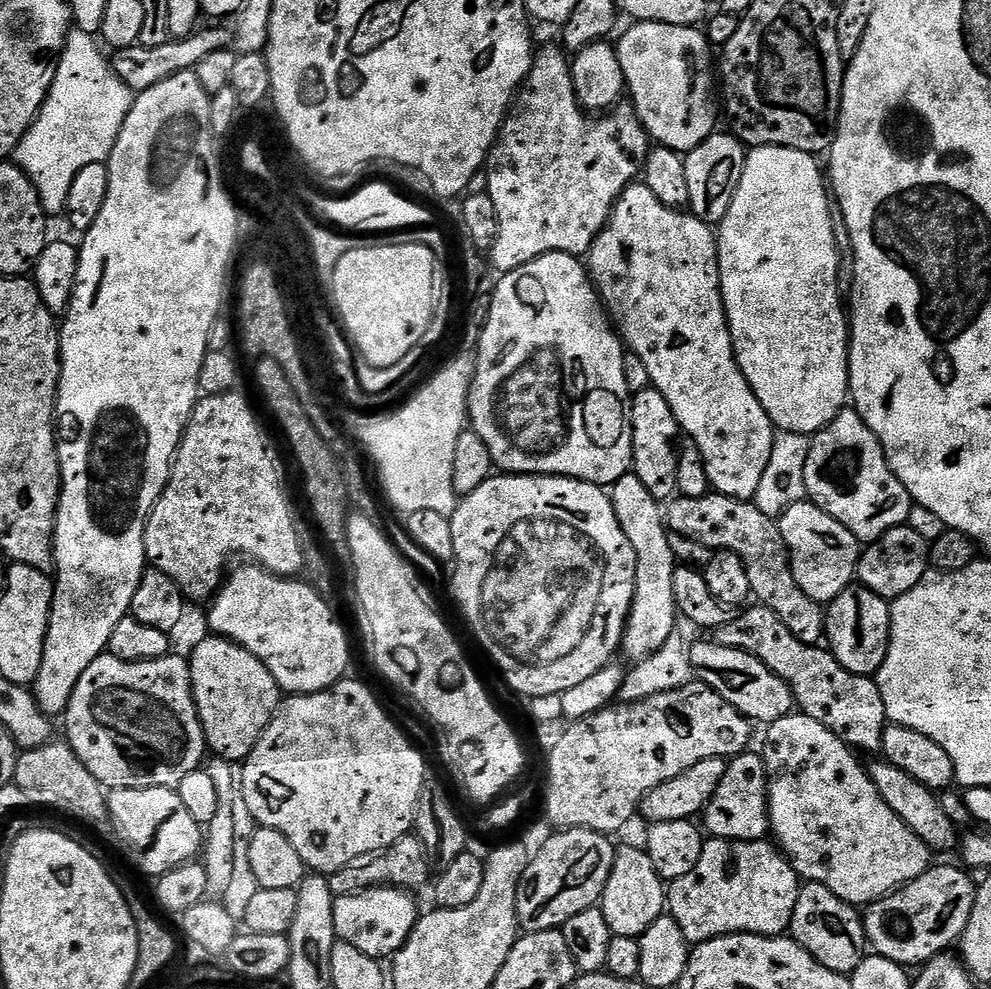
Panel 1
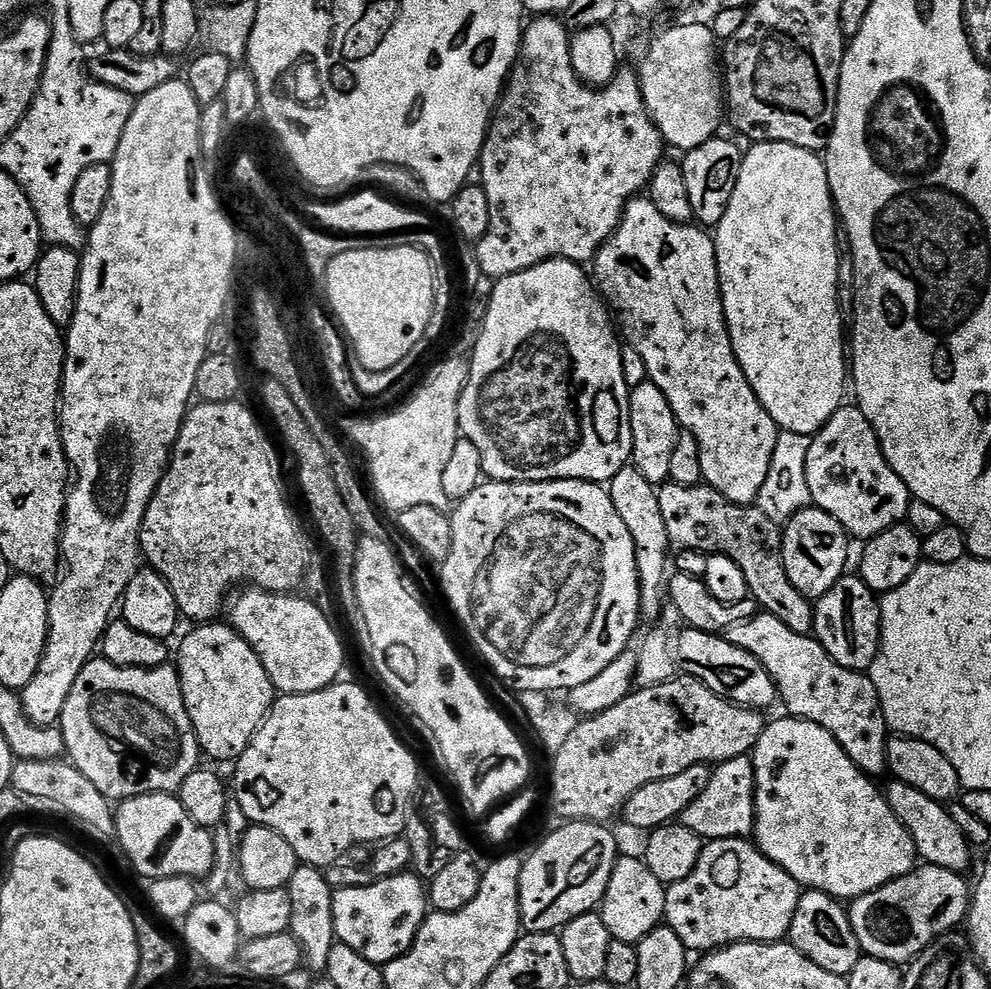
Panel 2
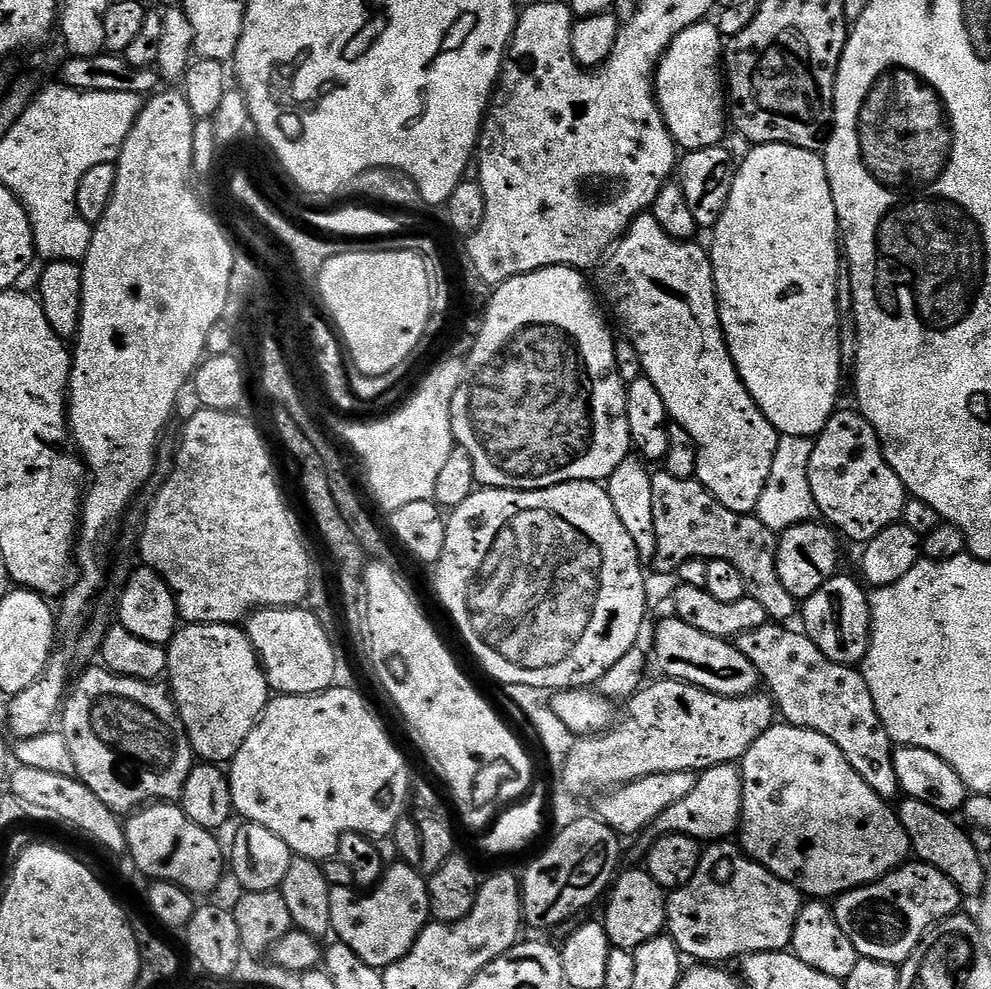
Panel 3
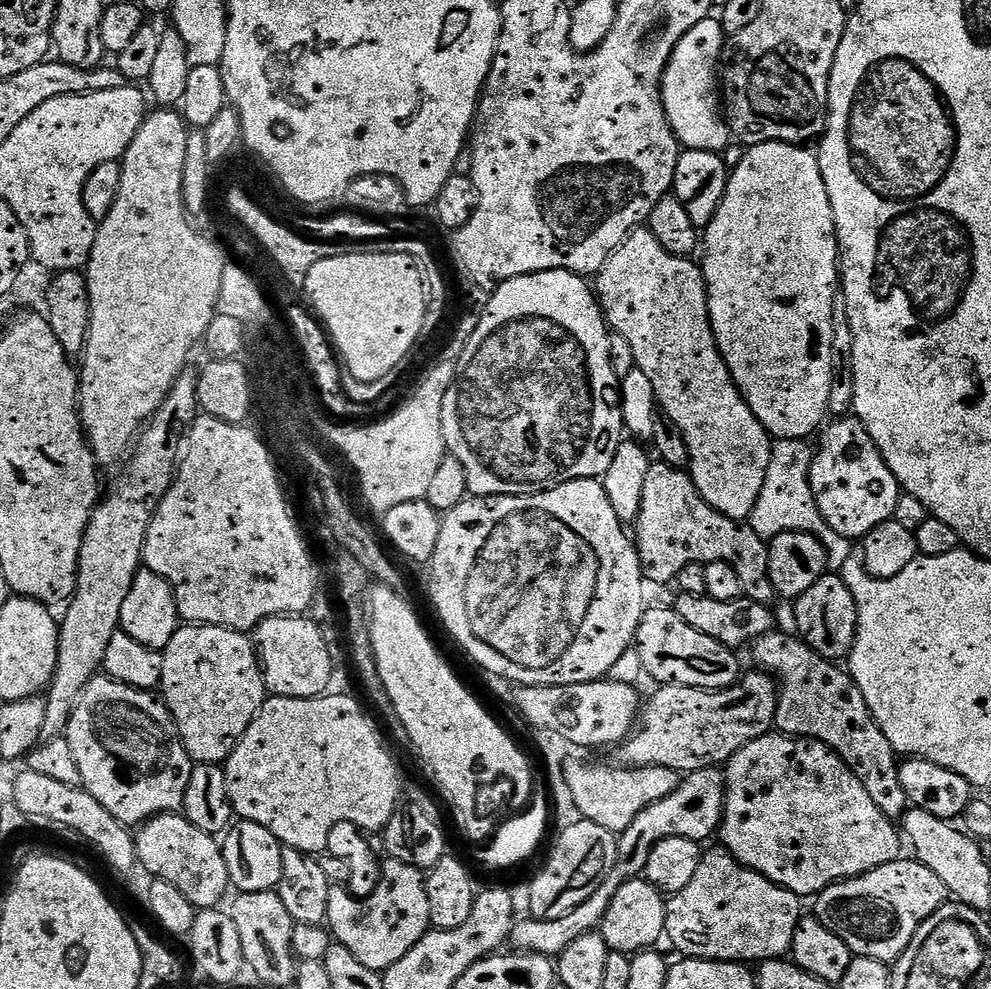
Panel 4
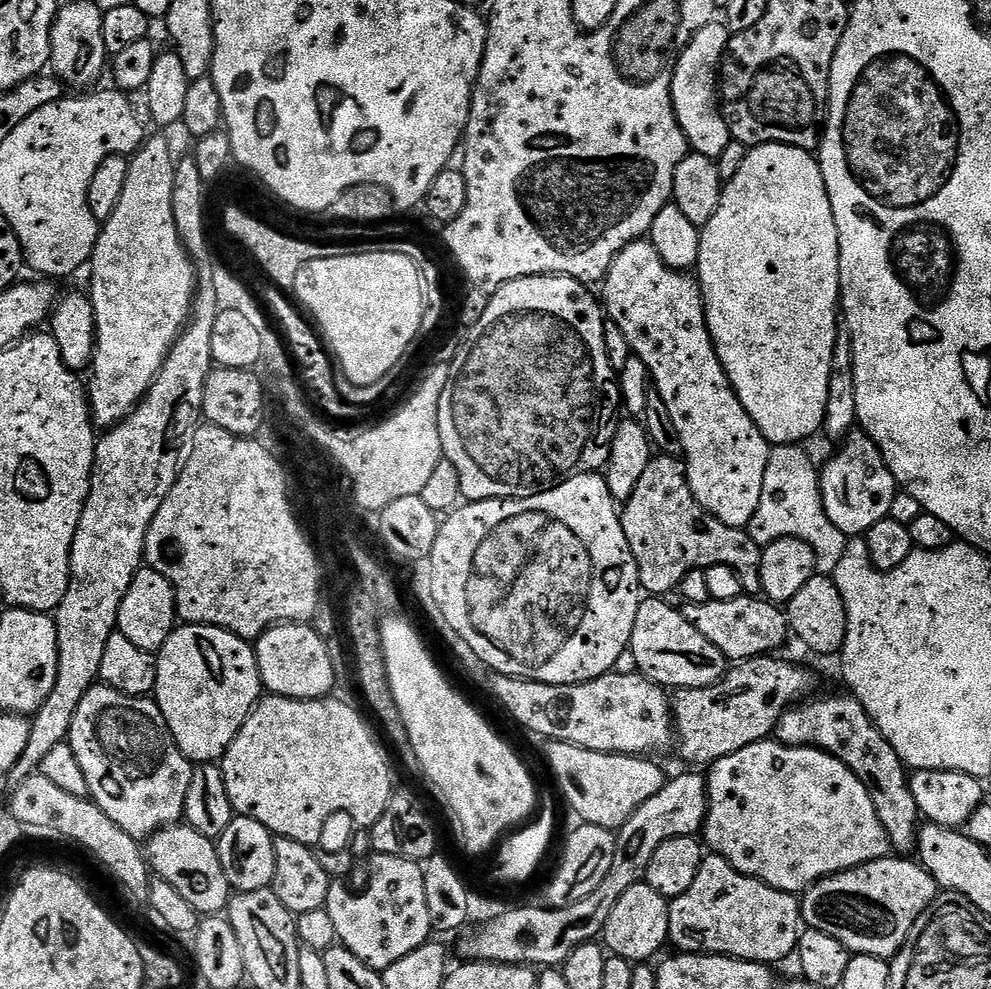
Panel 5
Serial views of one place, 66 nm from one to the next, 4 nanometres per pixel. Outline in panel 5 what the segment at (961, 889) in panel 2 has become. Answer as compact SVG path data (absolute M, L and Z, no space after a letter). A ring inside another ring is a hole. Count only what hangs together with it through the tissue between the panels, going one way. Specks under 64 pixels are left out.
M892 859L871 860L857 868L837 872L835 876L825 876L812 885L800 900L803 923L830 934L830 938L838 938L849 953L857 956L895 956L914 922L935 902L938 885L915 859Z

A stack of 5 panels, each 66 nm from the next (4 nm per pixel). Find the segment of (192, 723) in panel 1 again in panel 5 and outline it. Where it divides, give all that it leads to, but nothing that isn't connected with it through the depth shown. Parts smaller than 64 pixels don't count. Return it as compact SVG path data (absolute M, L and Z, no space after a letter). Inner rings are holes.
M97 683L88 691L86 698L82 698L82 702L78 702L78 714L74 714L66 743L74 750L74 758L78 758L78 762L82 766L82 774L86 774L88 796L115 824L122 826L122 830L126 830L126 834L144 842L149 836L159 832L161 828L170 828L174 824L181 823L186 806L186 790L190 790L190 778L194 765L191 760L186 759L182 750L178 750L178 746L170 734L170 726L166 726L166 718L162 718L162 710L156 705L155 699L122 694L118 690L107 688L105 684Z

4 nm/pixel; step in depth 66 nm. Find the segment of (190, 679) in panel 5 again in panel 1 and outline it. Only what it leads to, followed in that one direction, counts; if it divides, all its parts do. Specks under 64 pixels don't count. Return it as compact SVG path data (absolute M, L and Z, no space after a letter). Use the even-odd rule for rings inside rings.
M208 634L205 640L200 640L188 660L190 678L192 679L192 697L198 710L200 725L204 731L204 742L212 748L217 757L229 762L243 762L248 759L254 746L262 738L262 734L270 726L276 709L282 703L282 689L277 686L276 680L266 670L266 666L254 654L250 654L242 646L232 640L225 640L223 636Z

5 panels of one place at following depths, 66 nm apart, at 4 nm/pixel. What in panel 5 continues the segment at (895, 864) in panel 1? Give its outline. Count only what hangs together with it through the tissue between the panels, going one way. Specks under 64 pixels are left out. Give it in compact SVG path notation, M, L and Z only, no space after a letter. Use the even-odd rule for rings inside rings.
M775 738L759 740L750 746L742 746L742 750L734 754L726 754L726 758L718 758L718 762L714 762L707 769L706 779L708 782L708 814L704 819L702 829L703 843L715 855L729 860L742 874L753 876L755 880L761 880L762 883L777 888L779 892L803 893L819 880L823 880L825 876L835 876L837 872L857 868L868 864L871 860L883 860L889 855L888 834L878 818L878 810L874 810L874 802L870 798L868 787L843 762L828 752L823 752L820 748L791 748Z

